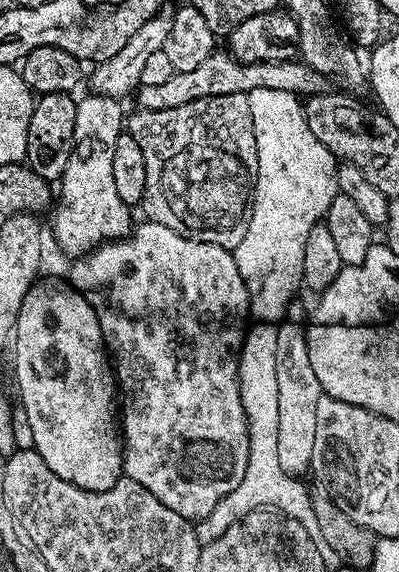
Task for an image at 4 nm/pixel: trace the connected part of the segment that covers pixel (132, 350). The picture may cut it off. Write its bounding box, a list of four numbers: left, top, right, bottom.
[70,221,250,521]

